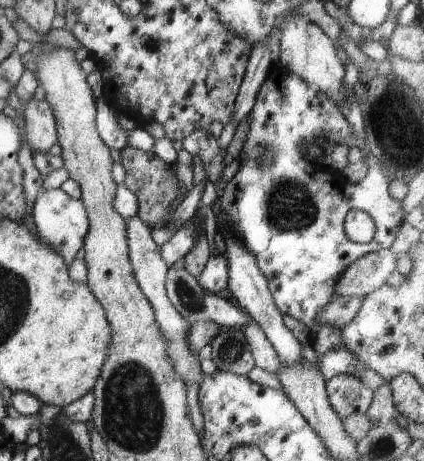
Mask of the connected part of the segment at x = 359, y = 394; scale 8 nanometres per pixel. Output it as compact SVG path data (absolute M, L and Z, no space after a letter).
M344 374L326 381L326 391L333 410L342 419L353 413L364 414L374 395L374 392L361 382L361 378Z

